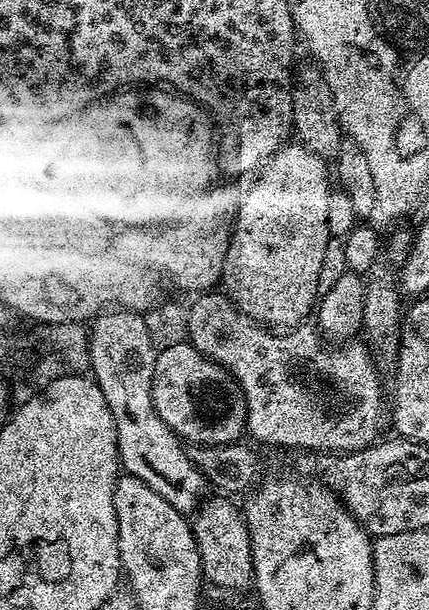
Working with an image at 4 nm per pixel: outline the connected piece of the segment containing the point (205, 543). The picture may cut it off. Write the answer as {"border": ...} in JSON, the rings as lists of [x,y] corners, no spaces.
{"border":[[[215,496],[219,497],[213,498],[212,501],[204,500],[200,504],[199,508],[195,510],[193,520],[191,521],[191,529],[195,533],[195,542],[199,548],[199,558],[201,559],[203,575],[212,586],[234,591],[243,591],[246,585],[248,588],[252,584],[253,574],[255,572],[249,531],[247,530],[247,525],[243,522],[243,514],[240,506],[238,504],[235,506],[231,502],[234,500],[228,499],[226,496]]]}

